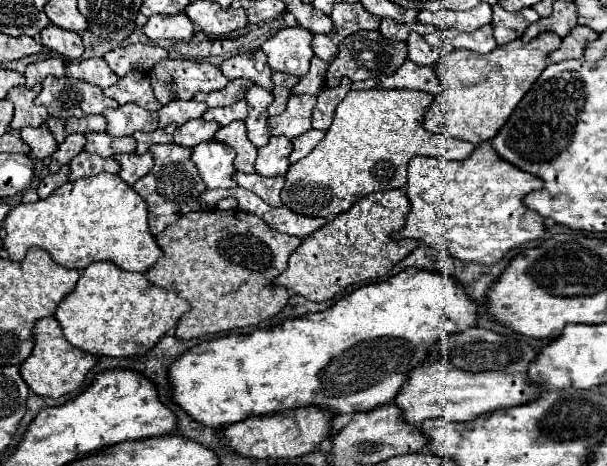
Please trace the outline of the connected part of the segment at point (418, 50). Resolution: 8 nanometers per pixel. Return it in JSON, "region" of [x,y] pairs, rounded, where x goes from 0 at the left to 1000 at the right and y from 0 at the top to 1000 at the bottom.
{"region":[[[674,71],[671,84],[671,101],[674,101],[674,127],[690,135],[690,139],[717,139],[723,131],[723,109],[717,101],[710,101],[690,71]]]}

